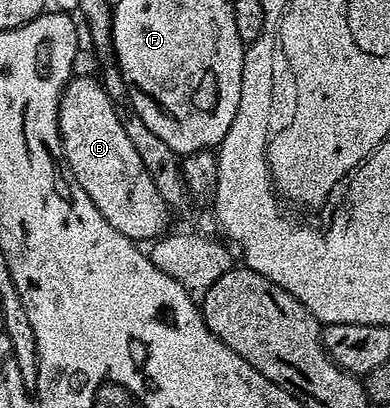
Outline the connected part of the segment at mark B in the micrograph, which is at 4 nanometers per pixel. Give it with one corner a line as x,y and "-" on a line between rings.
75,76
67,83
58,104
58,130
62,136
62,156
66,168
76,183
84,187
88,199
96,203
96,211
100,211
100,215
104,215
104,219
108,219
108,223
120,231
120,235
136,243
150,243
167,232
166,201
160,191
156,191
156,183
152,183
148,171
144,171
144,163
140,163
140,155
136,152
136,147
132,147
132,142
116,115
116,105
99,80

